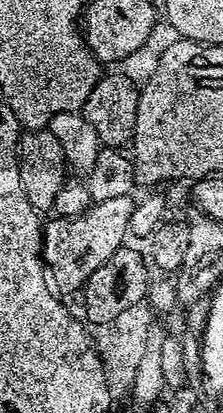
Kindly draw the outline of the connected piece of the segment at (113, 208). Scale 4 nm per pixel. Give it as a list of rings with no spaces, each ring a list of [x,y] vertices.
[[[131,194],[116,196],[114,200],[91,202],[88,210],[76,218],[55,218],[44,225],[43,264],[50,281],[60,291],[82,291],[89,276],[93,276],[93,272],[97,272],[97,268],[101,268],[101,264],[105,264],[105,260],[125,244],[127,225],[133,216],[135,203],[136,199]]]

